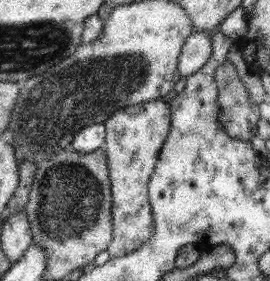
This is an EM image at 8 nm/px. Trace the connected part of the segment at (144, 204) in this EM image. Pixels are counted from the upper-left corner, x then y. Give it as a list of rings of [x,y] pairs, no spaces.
[[[162,97],[128,106],[115,111],[104,125],[106,137],[103,149],[107,155],[113,197],[113,236],[107,251],[115,259],[138,250],[152,235],[154,218],[148,184],[171,128],[170,106]]]

